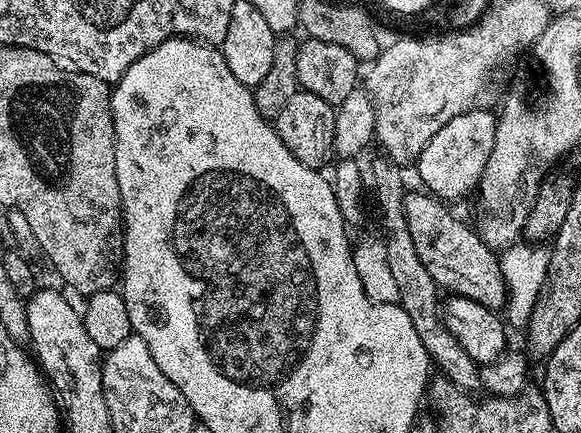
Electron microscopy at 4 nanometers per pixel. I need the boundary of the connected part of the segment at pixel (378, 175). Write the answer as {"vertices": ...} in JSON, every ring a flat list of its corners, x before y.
{"vertices":[[378,156,371,163,371,177,377,195,377,203,383,217,383,227,387,237,384,245,387,249,389,268,397,284,398,304,411,319,423,347,427,349,432,364,442,370,440,371,442,376,449,379,456,387,460,387,461,390,470,393,476,392,475,389,481,383,479,365,445,327,444,320,441,318,439,299,437,303,439,288,419,260,415,245,412,244,411,231,407,226,406,219,405,197,407,186,405,187,403,181,402,168,386,156]]}

